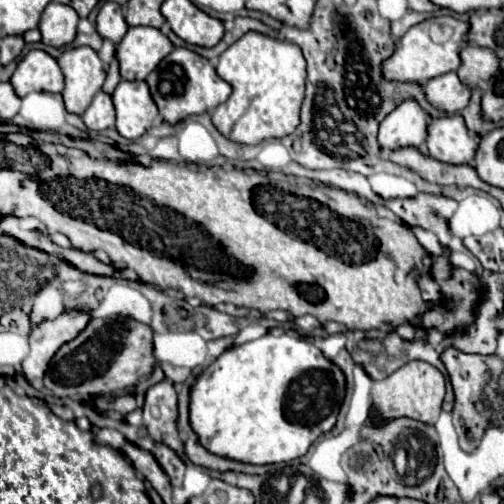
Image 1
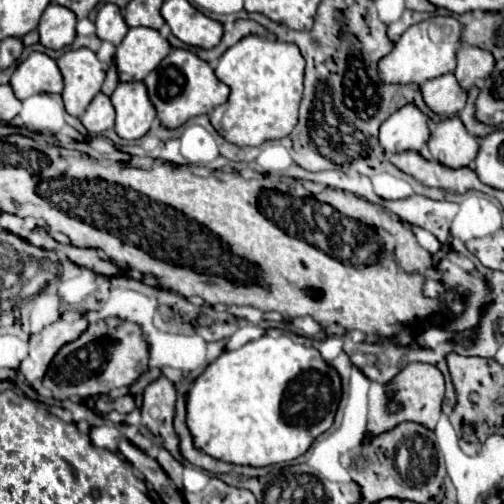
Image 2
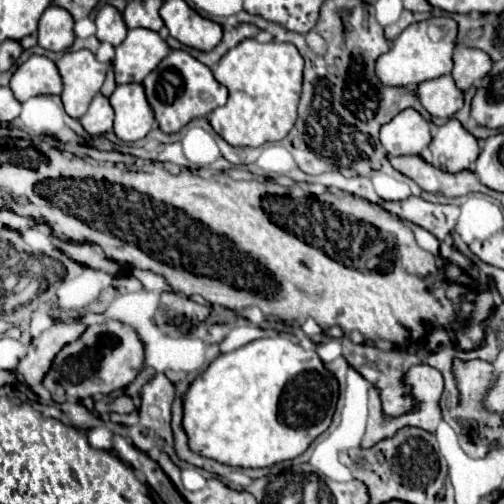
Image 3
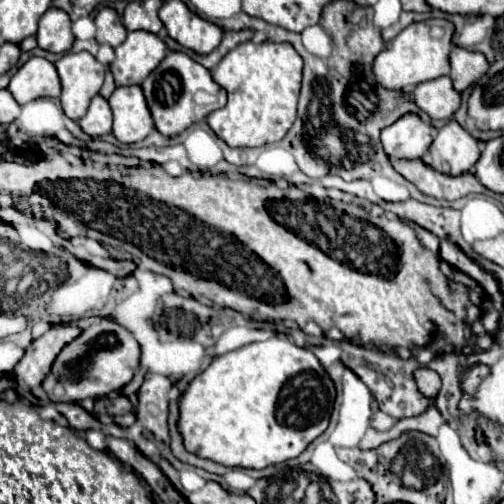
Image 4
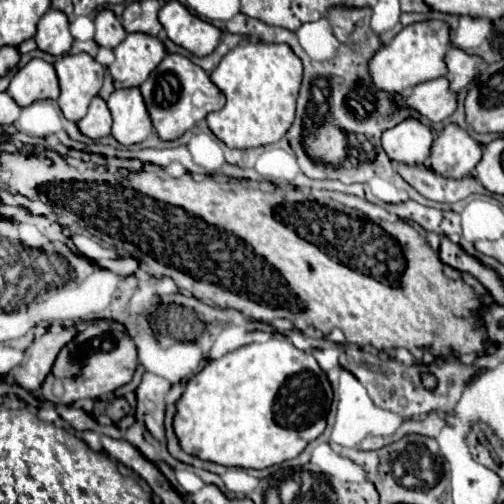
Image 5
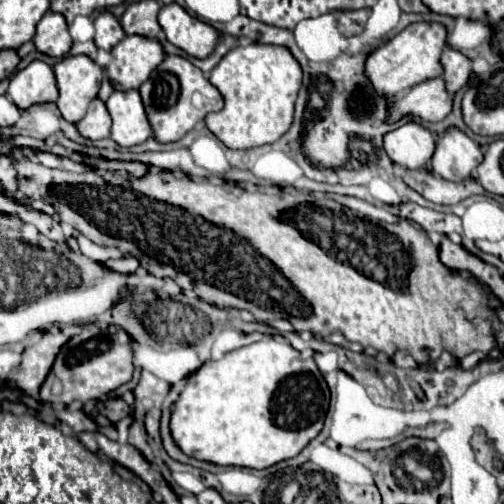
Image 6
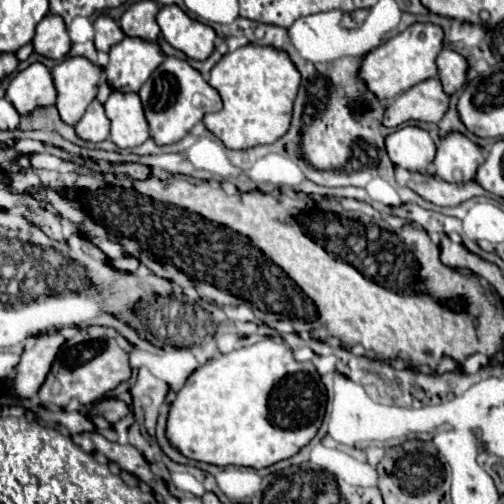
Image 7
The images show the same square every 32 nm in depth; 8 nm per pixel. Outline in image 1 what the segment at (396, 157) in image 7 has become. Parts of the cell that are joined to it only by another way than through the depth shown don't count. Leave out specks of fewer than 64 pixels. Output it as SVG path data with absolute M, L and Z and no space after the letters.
M416 100L402 102L380 124L378 142L386 150L420 148L428 138L428 114L416 104Z

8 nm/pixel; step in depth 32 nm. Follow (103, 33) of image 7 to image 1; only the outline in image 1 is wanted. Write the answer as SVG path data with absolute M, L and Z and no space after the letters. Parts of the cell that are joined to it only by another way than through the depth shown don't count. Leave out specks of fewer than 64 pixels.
M106 2L98 12L96 30L104 40L118 44L124 38L124 34L128 32L128 24L124 20L122 6L118 6L116 2Z

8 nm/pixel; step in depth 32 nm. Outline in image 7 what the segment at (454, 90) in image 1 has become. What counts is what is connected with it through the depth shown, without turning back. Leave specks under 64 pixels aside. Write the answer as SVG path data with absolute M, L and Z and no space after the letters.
M428 78L386 104L382 124L396 128L404 122L438 122L448 108L440 80Z

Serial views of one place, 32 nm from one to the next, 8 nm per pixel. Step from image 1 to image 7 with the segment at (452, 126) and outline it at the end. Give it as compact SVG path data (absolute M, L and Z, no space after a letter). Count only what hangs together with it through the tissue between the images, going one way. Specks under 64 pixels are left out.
M452 132L440 140L434 158L434 174L450 184L464 184L474 180L476 168L484 162L480 148L464 134Z

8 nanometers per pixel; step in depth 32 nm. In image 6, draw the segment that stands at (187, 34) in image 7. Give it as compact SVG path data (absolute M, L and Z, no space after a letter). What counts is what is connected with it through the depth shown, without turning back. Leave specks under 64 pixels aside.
M178 4L162 6L158 12L158 22L168 42L172 42L176 48L182 48L188 56L202 60L212 54L218 32L210 24L192 18Z

